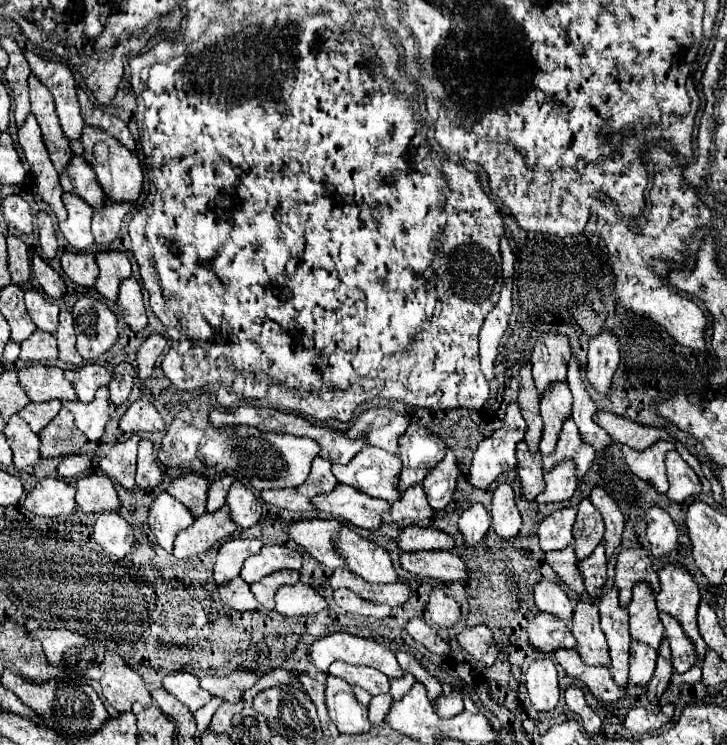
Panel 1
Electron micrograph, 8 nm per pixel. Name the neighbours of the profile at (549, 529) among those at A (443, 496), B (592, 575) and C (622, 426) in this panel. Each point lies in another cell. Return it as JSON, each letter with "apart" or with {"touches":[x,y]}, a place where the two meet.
{"A":"apart","B":"apart","C":"apart"}

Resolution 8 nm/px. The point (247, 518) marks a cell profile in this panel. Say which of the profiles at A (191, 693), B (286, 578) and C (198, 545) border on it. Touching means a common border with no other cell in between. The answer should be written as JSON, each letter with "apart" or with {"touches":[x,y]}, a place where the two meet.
{"A":"apart","B":"apart","C":{"touches":[230,516]}}

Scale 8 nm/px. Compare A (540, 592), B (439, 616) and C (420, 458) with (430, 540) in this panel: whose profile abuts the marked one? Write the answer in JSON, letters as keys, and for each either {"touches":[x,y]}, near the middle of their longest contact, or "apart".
{"A":"apart","B":"apart","C":"apart"}

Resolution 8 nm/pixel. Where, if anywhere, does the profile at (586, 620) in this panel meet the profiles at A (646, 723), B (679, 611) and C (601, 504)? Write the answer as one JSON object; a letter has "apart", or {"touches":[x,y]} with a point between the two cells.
{"A":"apart","B":"apart","C":"apart"}

